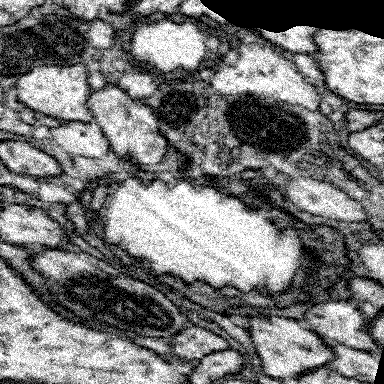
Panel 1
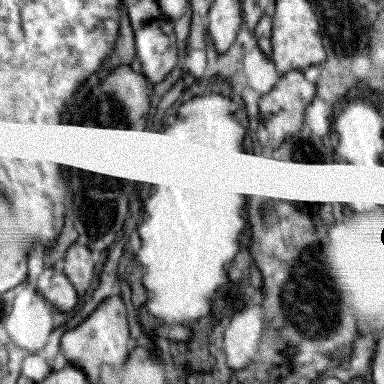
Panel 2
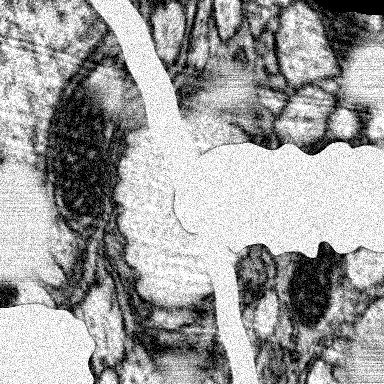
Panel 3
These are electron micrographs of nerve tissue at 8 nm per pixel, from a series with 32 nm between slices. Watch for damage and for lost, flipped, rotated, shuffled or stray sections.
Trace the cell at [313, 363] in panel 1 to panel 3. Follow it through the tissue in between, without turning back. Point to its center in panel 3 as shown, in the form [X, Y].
[98, 332]

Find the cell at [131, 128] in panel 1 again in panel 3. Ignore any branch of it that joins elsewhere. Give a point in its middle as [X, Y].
[303, 125]

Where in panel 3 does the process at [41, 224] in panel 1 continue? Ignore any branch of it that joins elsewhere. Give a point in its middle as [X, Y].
[169, 21]

